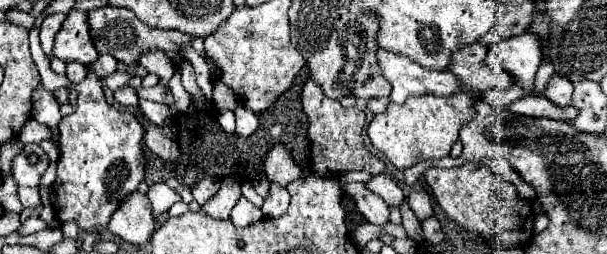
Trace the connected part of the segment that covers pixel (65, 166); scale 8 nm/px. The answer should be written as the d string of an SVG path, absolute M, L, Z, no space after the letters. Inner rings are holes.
M88 70L86 78L78 84L72 86L78 92L78 106L74 114L66 116L60 120L60 138L58 138L58 148L60 148L60 160L56 166L56 180L50 186L50 192L54 194L52 206L56 218L66 224L66 222L76 222L80 230L86 232L96 232L108 226L110 216L116 212L116 208L122 204L126 196L138 190L138 184L144 180L144 150L142 150L142 136L144 128L142 124L130 114L116 110L110 106L104 98L102 82L96 78L94 72Z

